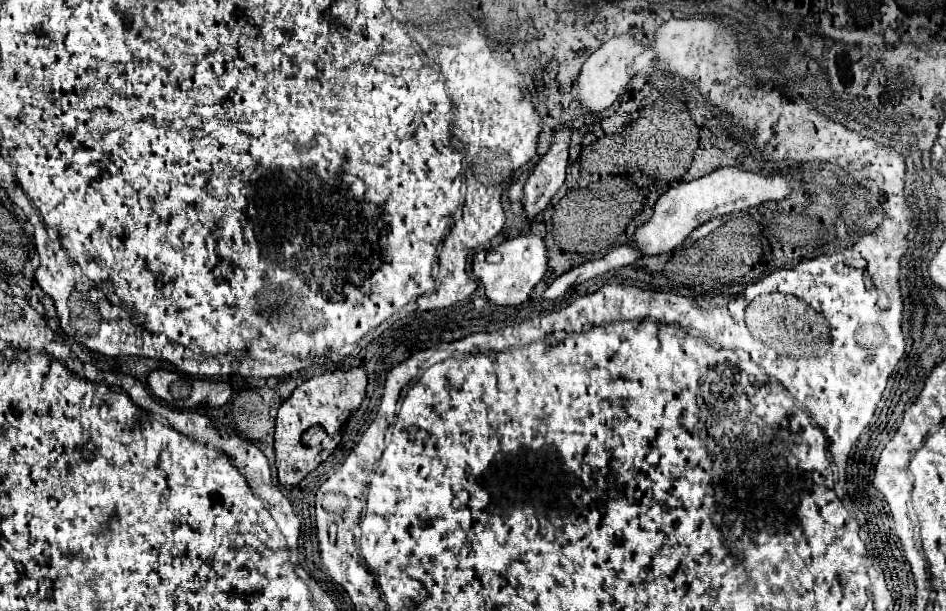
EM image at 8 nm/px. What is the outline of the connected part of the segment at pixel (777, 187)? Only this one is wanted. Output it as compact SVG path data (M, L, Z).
M721 167L713 173L699 177L689 183L681 183L669 191L665 191L653 209L653 217L635 229L631 245L641 253L641 257L663 255L679 247L695 227L707 223L713 217L745 211L749 207L757 207L765 201L779 201L787 197L791 191L791 177L773 175L763 177L757 173L741 171L739 167Z

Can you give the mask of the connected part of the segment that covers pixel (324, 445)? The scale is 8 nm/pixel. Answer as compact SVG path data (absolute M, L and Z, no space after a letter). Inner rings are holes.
M355 367L349 371L333 371L323 373L319 377L311 377L309 381L301 383L291 393L291 397L283 401L275 421L275 463L281 485L297 485L307 473L311 473L313 469L317 469L319 463L325 461L325 449L331 449L329 443L335 443L335 437L341 435L341 425L361 405L365 397L365 387L367 387L365 369ZM309 427L323 427L327 439L321 441L317 447L301 445L301 435Z

